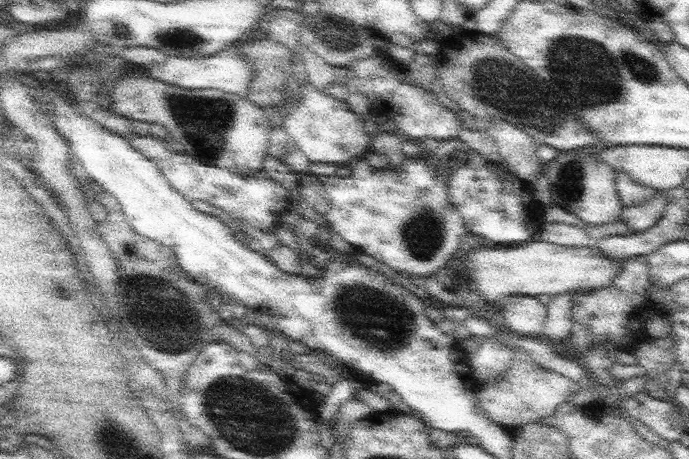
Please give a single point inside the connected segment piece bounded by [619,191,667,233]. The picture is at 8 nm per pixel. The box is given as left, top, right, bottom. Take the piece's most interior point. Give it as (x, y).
(643, 216)

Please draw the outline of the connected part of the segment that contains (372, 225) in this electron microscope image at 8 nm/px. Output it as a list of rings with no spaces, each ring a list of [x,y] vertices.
[[[364,156],[354,158],[346,165],[352,169],[352,174],[348,178],[337,175],[318,176],[330,197],[331,209],[325,215],[327,230],[338,233],[352,247],[371,255],[396,272],[427,278],[444,268],[448,258],[458,250],[462,238],[469,236],[466,223],[450,202],[448,194],[449,176],[459,168],[429,166],[424,158],[415,159],[415,157],[408,158],[403,166],[389,168],[374,168]]]

